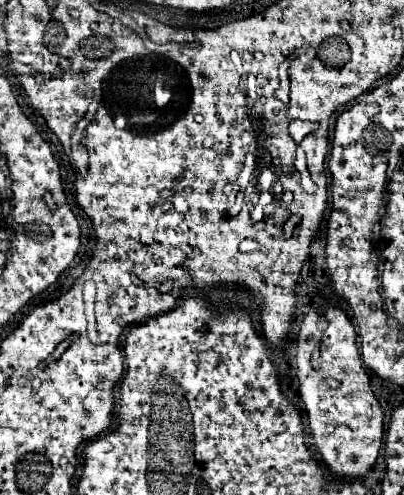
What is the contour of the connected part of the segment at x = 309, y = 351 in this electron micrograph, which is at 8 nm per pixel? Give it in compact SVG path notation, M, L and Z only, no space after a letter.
M327 308L323 314L319 314L317 310L309 310L305 314L297 334L297 378L299 394L307 410L309 434L321 460L327 464L329 470L343 478L365 476L375 464L384 443L384 413L371 392L369 376L359 358L359 350L355 344L355 328L341 308Z

